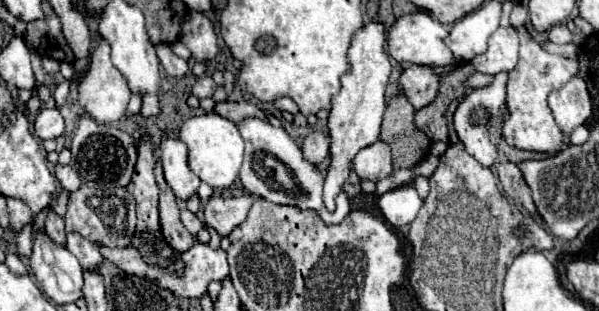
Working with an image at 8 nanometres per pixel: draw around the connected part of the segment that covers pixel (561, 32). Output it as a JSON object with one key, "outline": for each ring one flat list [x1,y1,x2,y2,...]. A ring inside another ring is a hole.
{"outline":[[554,25,550,31,548,31,548,39,552,41,552,43,568,43,570,41,570,37,572,37,572,33,568,31,568,27,566,25]]}

